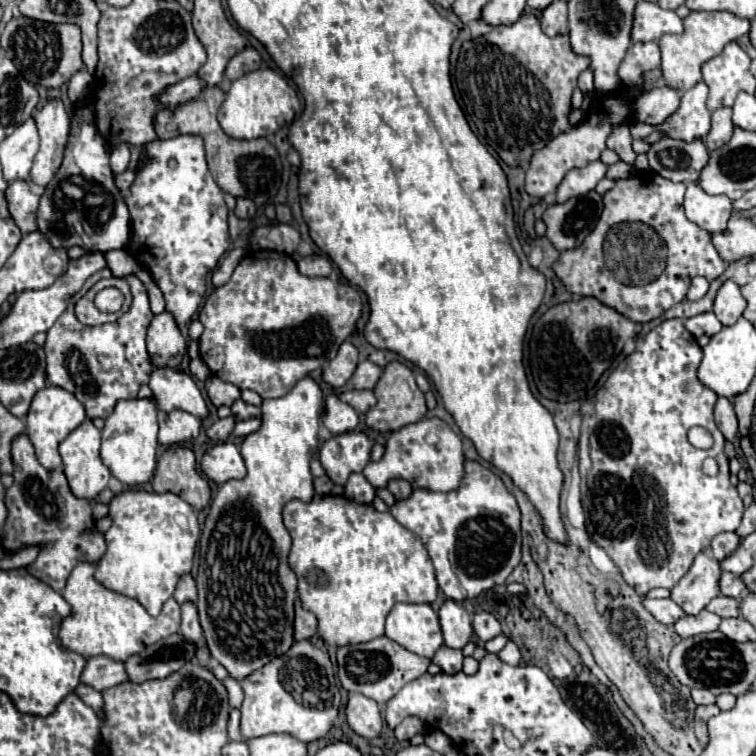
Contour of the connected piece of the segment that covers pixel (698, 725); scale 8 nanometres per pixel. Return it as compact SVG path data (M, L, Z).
M697 706L697 712L695 712L695 736L699 738L699 742L703 746L707 746L707 722L709 718L713 718L715 714L719 714L721 710L717 706Z

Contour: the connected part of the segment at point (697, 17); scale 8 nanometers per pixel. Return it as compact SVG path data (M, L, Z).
M691 12L683 20L683 24L685 24L685 32L681 36L667 34L659 40L663 78L667 86L679 92L687 92L691 86L695 86L701 80L701 66L707 60L719 56L729 42L735 42L749 32L749 20L727 12Z

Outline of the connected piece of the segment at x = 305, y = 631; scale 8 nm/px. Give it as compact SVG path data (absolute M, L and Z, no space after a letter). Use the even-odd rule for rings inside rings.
M295 600L295 640L307 640L317 636L317 618L301 606L301 600Z

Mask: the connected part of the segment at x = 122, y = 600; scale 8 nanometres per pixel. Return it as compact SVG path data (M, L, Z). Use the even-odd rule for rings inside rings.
M79 562L71 572L67 586L63 588L63 598L71 604L71 614L63 620L59 628L59 640L67 650L79 652L85 658L91 656L109 656L113 660L125 662L127 658L143 652L147 646L153 646L161 638L175 634L181 622L179 604L171 598L157 618L149 616L147 610L133 598L107 590L95 580L95 564Z

